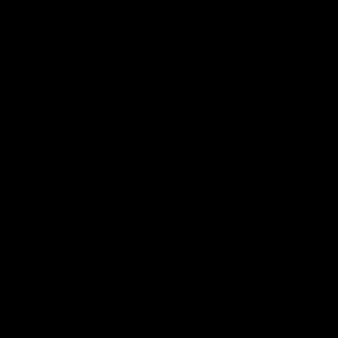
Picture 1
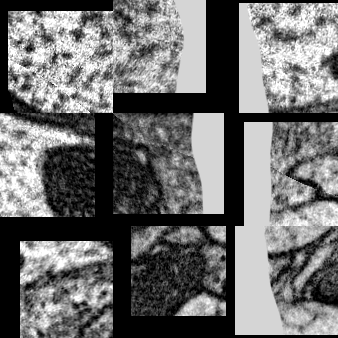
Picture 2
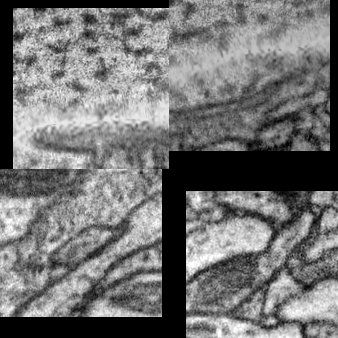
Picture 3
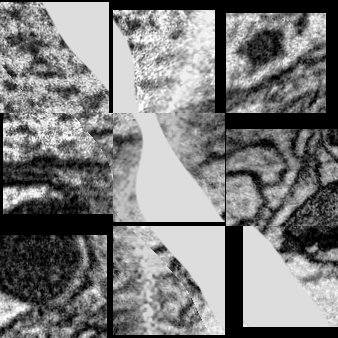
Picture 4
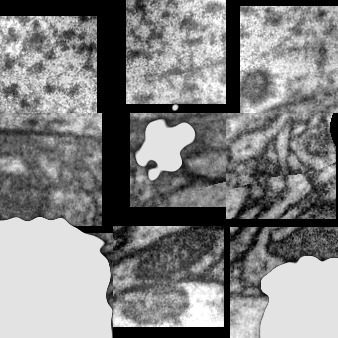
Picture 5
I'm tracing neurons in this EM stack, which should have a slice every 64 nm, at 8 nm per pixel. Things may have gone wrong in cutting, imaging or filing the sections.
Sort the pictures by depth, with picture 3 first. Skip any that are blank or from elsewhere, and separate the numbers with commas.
3, 5, 4, 2

